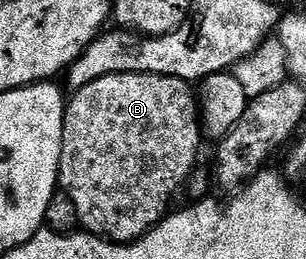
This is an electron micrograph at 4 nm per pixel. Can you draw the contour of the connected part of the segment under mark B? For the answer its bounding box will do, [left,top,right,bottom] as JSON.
[57,74,202,242]

